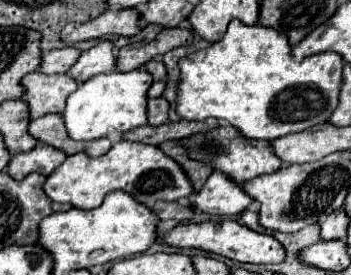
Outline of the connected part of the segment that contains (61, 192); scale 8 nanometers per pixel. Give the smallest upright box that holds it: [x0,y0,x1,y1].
[44,140,192,210]

